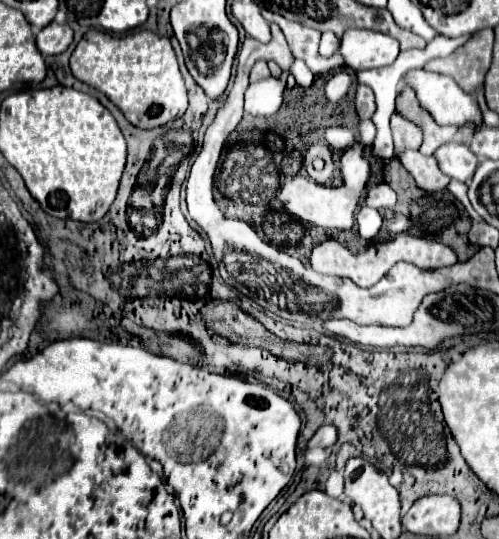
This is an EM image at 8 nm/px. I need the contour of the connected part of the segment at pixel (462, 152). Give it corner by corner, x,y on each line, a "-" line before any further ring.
450,141
446,145
440,145
434,153
434,159
438,161
442,173
458,181
468,181
468,177
472,177
478,165
478,157
468,149
468,145
460,141

